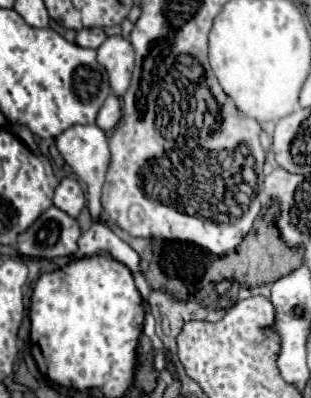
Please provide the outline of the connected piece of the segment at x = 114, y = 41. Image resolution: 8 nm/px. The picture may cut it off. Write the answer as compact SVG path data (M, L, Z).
M120 34L108 36L98 48L98 62L106 68L112 92L122 96L130 86L132 66L134 66L134 48L128 38Z

